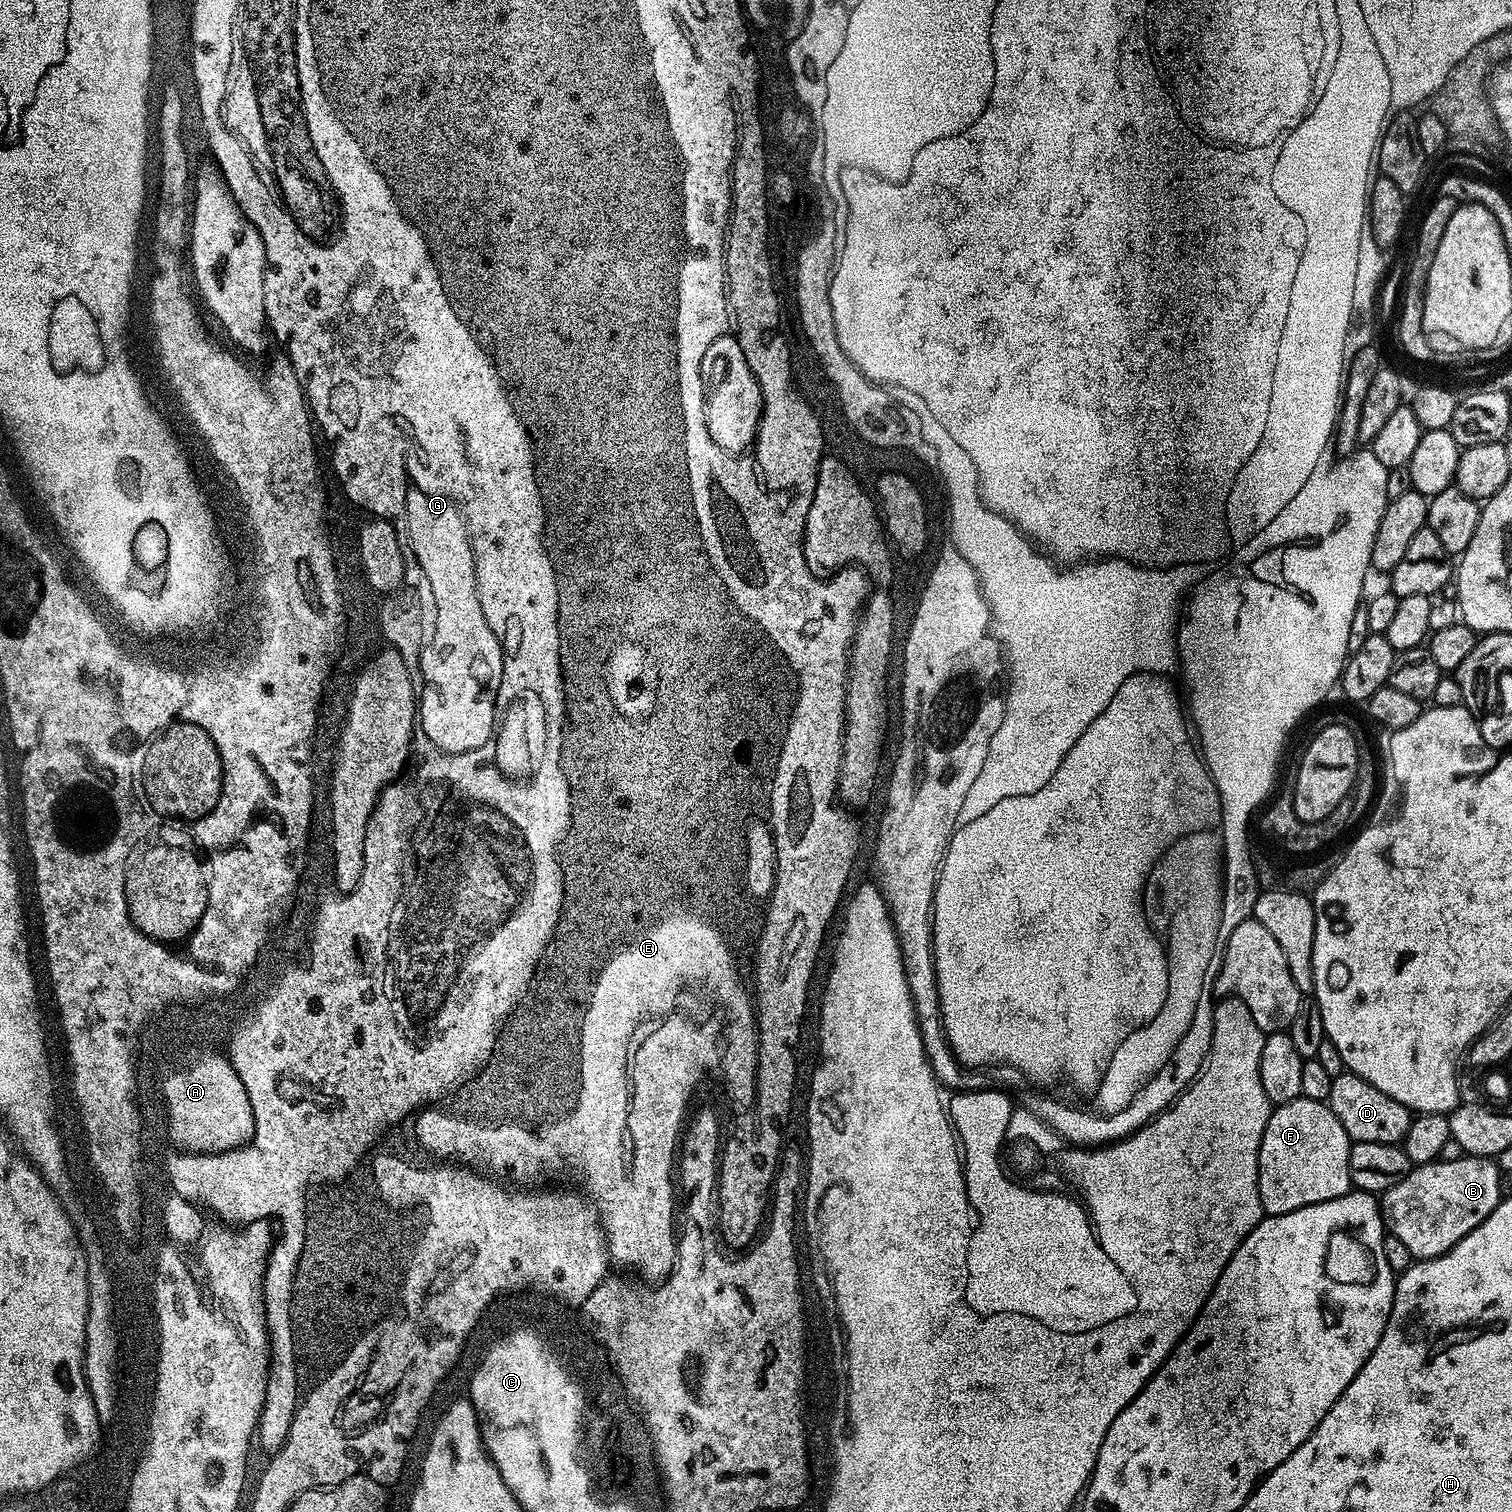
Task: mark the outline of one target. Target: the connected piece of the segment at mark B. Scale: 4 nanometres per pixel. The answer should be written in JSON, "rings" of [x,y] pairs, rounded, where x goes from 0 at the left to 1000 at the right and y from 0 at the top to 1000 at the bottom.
{"rings":[[[968,763],[963,769],[955,769],[952,766],[944,770],[935,772],[927,782],[925,782],[914,791],[914,804],[919,815],[923,817],[923,820],[934,830],[934,832],[948,833],[961,825],[970,816],[976,813],[989,799],[992,797],[993,776],[989,767],[983,765]]]}

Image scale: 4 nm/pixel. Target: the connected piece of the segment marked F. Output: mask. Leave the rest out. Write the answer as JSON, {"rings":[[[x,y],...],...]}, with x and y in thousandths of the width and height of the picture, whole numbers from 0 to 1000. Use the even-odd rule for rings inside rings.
{"rings":[[[860,724],[857,728],[843,731],[832,763],[832,787],[837,802],[851,803],[892,789],[894,786],[892,771],[894,757],[890,747],[888,747],[888,742],[876,728]]]}

